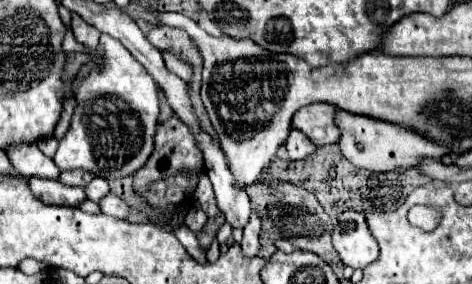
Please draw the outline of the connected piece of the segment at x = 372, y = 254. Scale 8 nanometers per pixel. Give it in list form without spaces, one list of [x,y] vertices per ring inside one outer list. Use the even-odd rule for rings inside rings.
[[[346,210],[332,230],[332,244],[344,266],[364,268],[378,258],[378,244],[372,238],[362,212]]]

